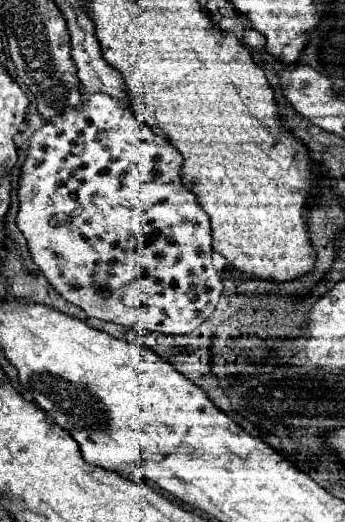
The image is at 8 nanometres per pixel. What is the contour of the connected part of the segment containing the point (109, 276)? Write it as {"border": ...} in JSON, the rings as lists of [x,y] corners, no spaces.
{"border":[[[82,94],[82,98],[84,98],[84,104],[82,104],[78,110],[66,110],[62,116],[56,116],[56,118],[52,118],[52,122],[46,122],[46,124],[32,136],[30,146],[28,146],[26,162],[22,164],[22,180],[20,180],[20,188],[18,188],[20,210],[18,210],[16,222],[18,222],[20,232],[22,232],[24,238],[28,240],[28,248],[30,248],[32,260],[34,260],[34,264],[44,272],[46,280],[62,294],[62,298],[66,298],[68,302],[80,306],[88,316],[94,316],[94,318],[100,318],[100,320],[108,320],[108,322],[116,322],[116,324],[131,328],[139,334],[141,332],[190,334],[194,328],[198,328],[198,326],[200,326],[206,318],[210,318],[210,314],[214,312],[214,308],[216,308],[216,304],[218,304],[218,298],[220,298],[220,294],[222,294],[222,280],[220,280],[218,272],[216,272],[214,266],[212,266],[212,236],[210,236],[210,220],[208,220],[208,214],[202,212],[202,208],[196,204],[196,196],[194,196],[190,190],[186,190],[186,188],[182,186],[182,182],[180,182],[180,172],[178,172],[178,168],[180,168],[180,164],[182,164],[182,156],[180,156],[180,152],[178,152],[176,148],[172,148],[172,144],[170,144],[166,138],[156,136],[132,110],[120,108],[120,104],[118,104],[114,98],[110,98],[108,94],[94,94],[92,98],[86,98],[86,96]]]}

